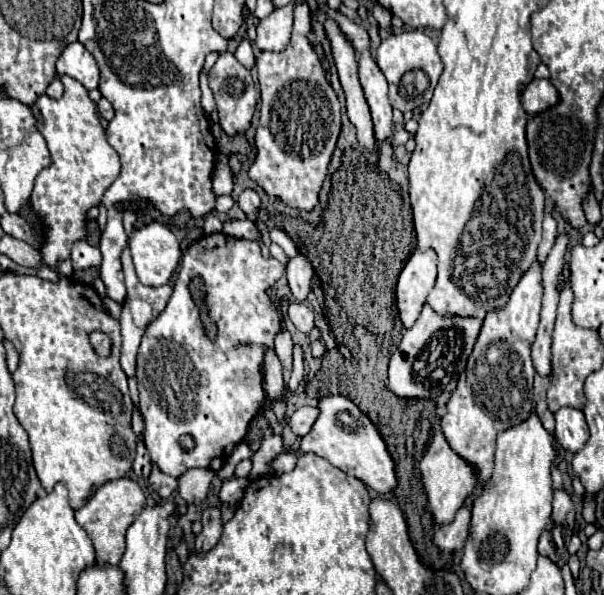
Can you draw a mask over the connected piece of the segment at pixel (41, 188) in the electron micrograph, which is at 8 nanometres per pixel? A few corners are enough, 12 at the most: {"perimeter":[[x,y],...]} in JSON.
{"perimeter":[[70,76],[38,98],[52,164],[30,196],[56,268],[120,172],[96,104]]}

